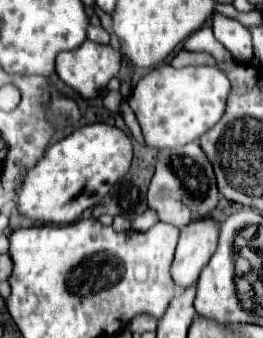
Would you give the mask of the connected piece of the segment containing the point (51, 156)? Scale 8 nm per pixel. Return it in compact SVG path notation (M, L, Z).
M109 124L81 126L51 144L39 162L27 170L17 192L17 210L21 216L37 222L71 224L111 190L129 170L131 158L131 140L119 128Z

